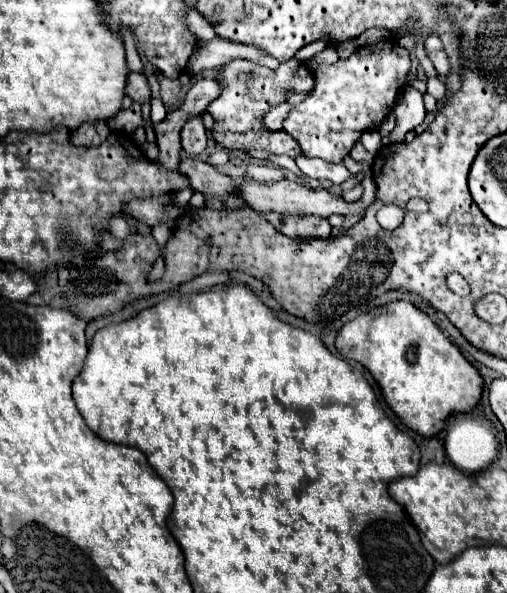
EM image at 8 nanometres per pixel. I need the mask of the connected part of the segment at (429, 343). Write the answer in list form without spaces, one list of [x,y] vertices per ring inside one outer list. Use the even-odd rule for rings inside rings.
[[[405,300],[385,304],[373,320],[347,322],[335,342],[345,358],[361,362],[381,386],[383,398],[399,420],[421,436],[437,436],[453,412],[471,412],[483,392],[483,378],[439,326]]]

